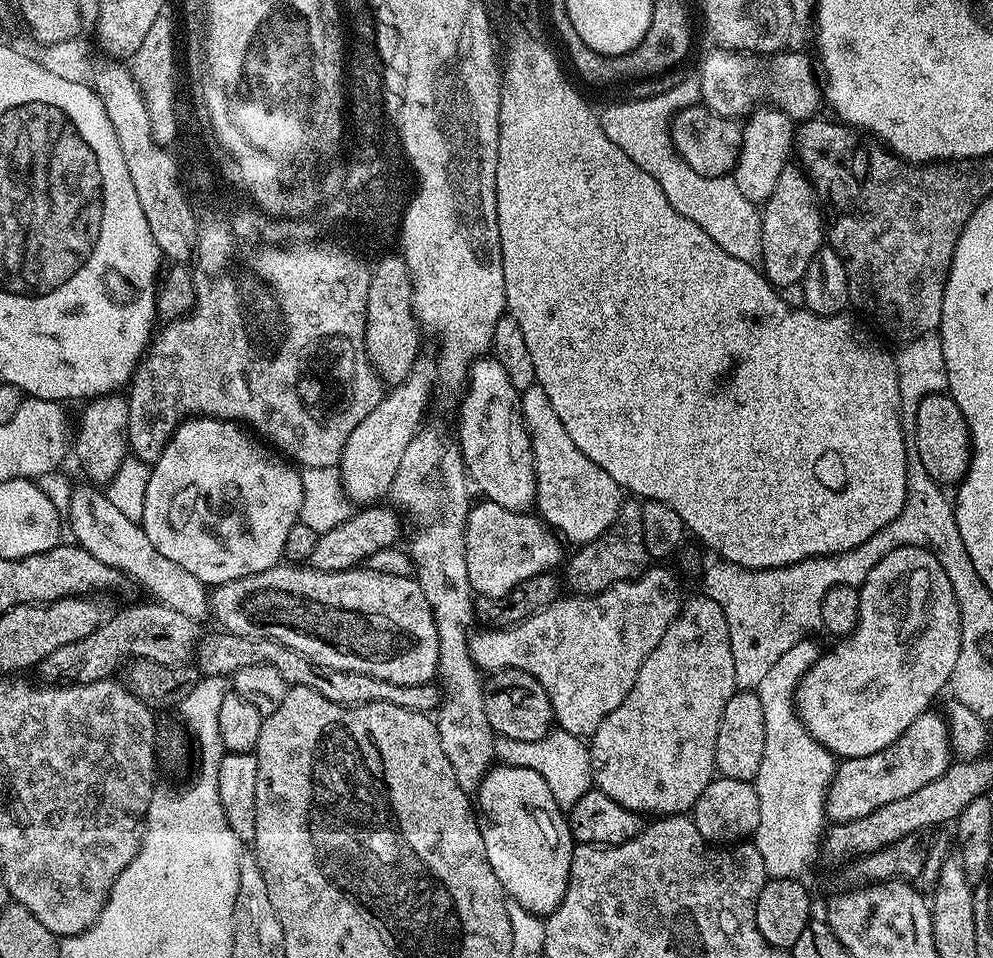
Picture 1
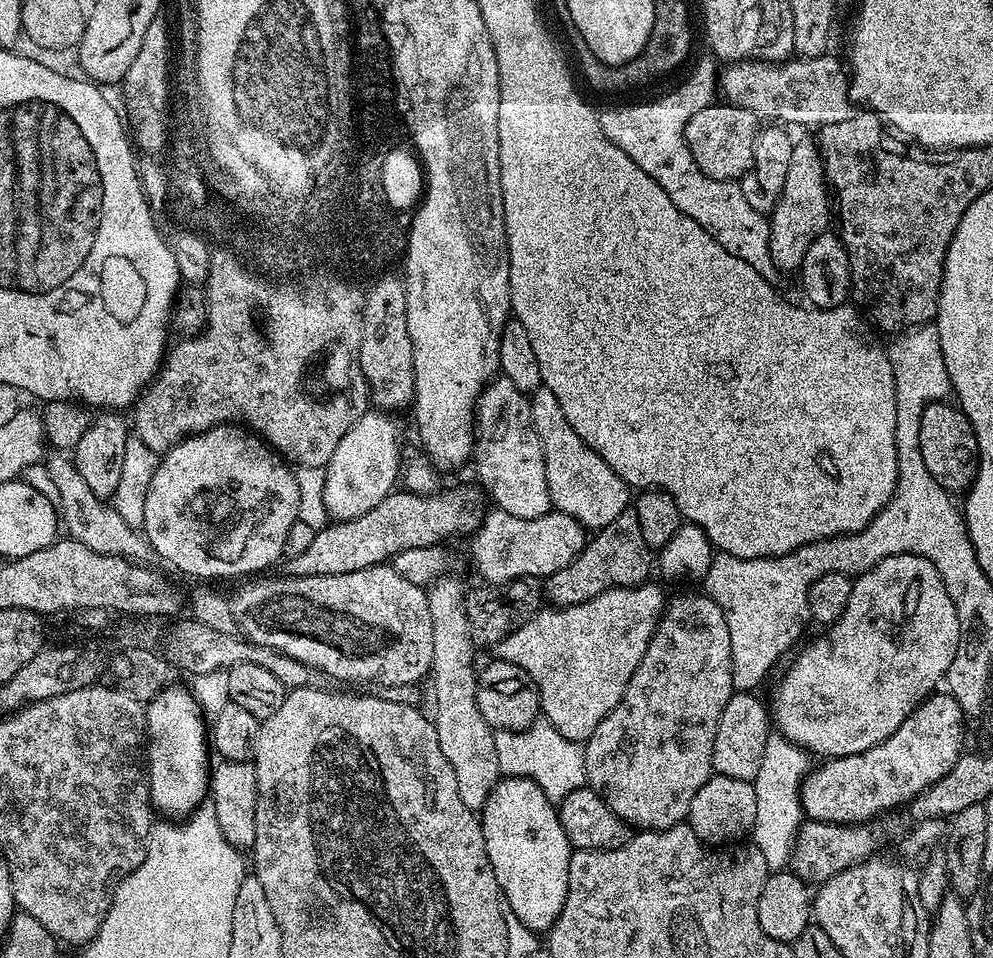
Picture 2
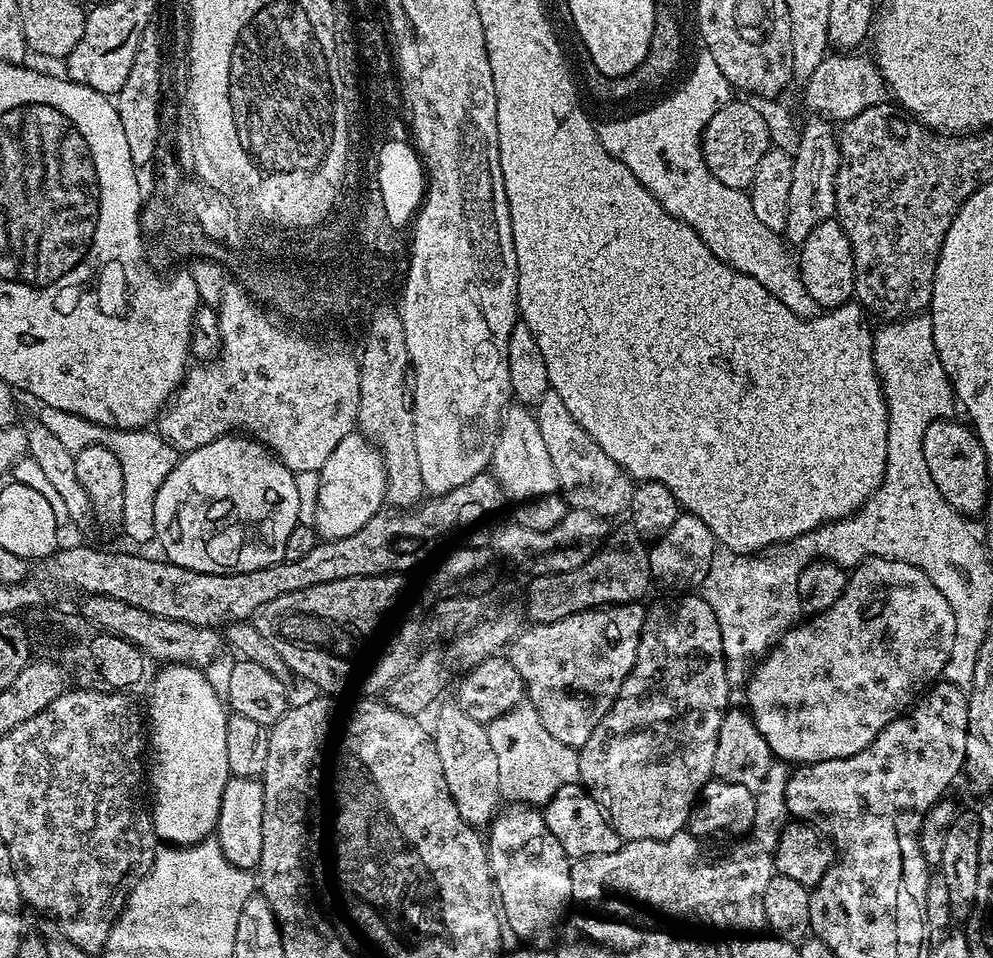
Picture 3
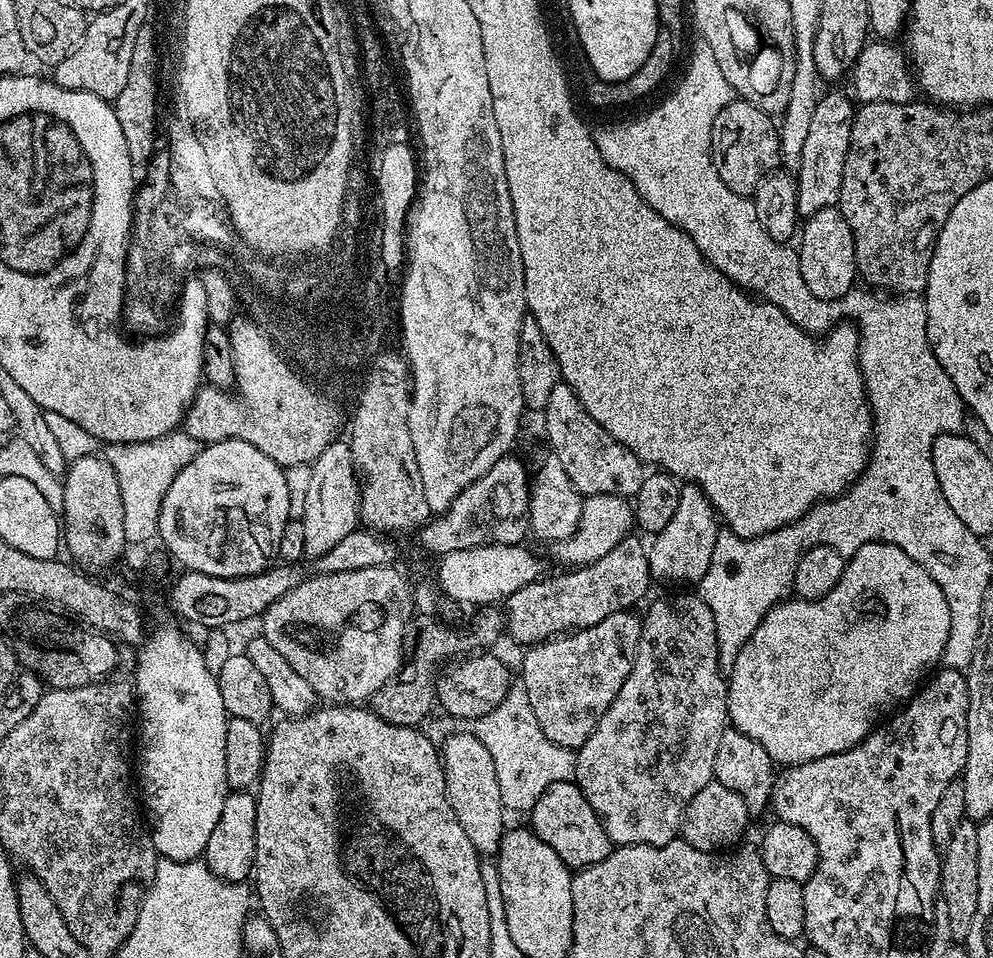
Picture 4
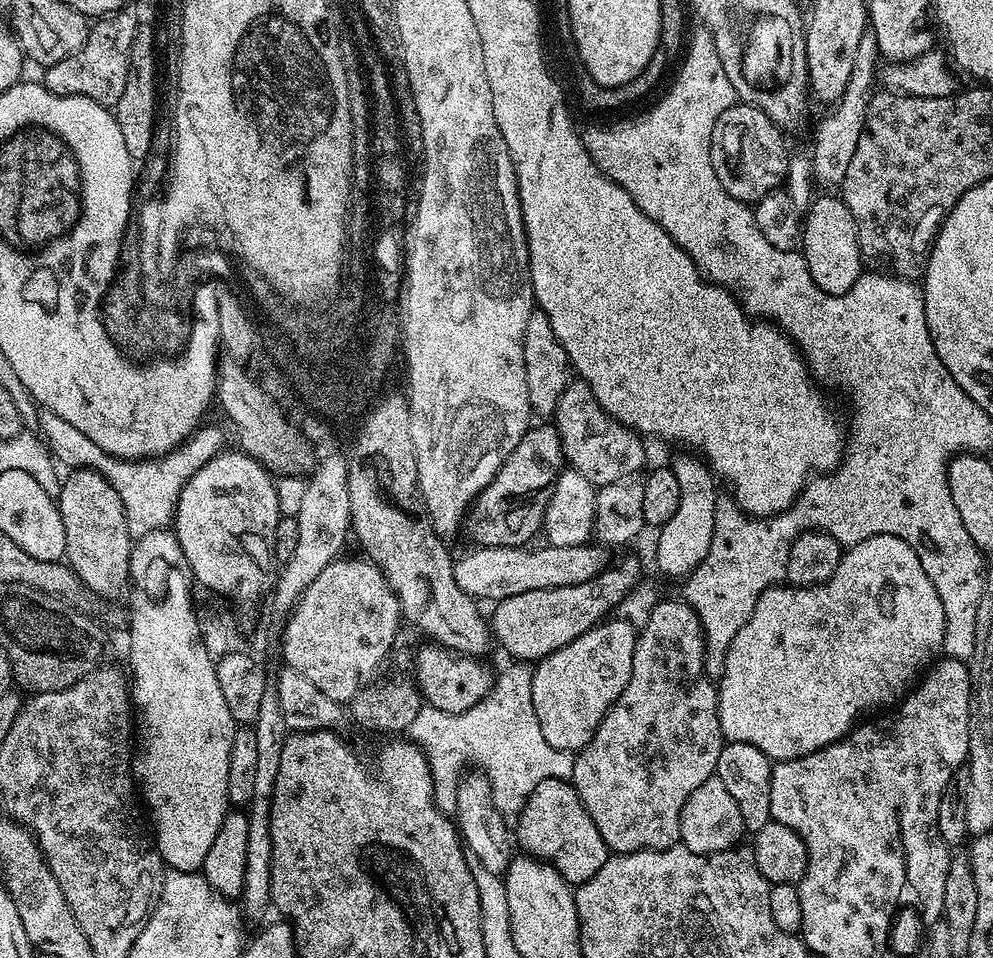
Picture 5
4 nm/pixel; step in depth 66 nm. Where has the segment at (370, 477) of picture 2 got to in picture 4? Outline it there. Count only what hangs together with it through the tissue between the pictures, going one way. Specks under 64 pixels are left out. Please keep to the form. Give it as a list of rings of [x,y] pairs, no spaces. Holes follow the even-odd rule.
[[[338,438],[311,465],[310,487],[306,493],[305,514],[303,517],[306,526],[306,550],[305,557],[315,558],[326,554],[330,546],[342,542],[346,534],[357,531],[361,523],[360,518],[360,494],[361,481],[358,479],[358,471],[352,460],[352,452],[349,445]]]

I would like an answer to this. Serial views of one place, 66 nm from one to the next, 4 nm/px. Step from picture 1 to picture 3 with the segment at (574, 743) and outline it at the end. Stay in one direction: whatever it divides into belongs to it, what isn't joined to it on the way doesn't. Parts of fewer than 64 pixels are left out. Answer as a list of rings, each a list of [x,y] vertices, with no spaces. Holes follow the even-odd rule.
[[[520,704],[514,710],[491,720],[486,727],[490,734],[490,747],[498,757],[500,795],[505,801],[543,806],[551,802],[562,786],[579,781],[579,751],[562,746],[558,738],[552,737],[546,726],[542,726],[538,710],[534,710],[532,704]]]

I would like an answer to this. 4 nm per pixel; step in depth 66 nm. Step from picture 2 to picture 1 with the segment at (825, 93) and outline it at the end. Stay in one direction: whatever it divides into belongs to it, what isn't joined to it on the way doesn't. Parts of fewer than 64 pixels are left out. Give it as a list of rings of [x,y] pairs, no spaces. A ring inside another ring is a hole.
[[[781,51],[775,58],[769,59],[772,61],[765,68],[755,64],[747,55],[737,59],[736,56],[725,55],[725,52],[704,54],[698,64],[703,107],[709,108],[719,116],[744,118],[763,101],[760,99],[765,96],[768,99],[765,101],[769,105],[779,108],[794,122],[813,119],[819,113],[816,111],[819,110],[820,104],[822,108],[822,84],[818,79],[817,69],[813,61],[811,64],[802,53],[788,51]]]

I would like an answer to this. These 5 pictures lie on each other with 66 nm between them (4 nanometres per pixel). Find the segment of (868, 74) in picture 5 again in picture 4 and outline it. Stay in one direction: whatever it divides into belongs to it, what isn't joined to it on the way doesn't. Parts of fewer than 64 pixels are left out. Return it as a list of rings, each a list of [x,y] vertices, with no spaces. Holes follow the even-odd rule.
[[[840,92],[821,95],[820,101],[814,106],[814,115],[810,121],[810,131],[806,143],[802,145],[802,162],[800,169],[794,174],[796,181],[796,201],[801,217],[807,218],[823,208],[835,208],[840,203],[842,190],[842,174],[846,166],[846,154],[850,150],[850,134],[852,133],[852,118],[854,115],[854,100],[851,95],[843,96]]]

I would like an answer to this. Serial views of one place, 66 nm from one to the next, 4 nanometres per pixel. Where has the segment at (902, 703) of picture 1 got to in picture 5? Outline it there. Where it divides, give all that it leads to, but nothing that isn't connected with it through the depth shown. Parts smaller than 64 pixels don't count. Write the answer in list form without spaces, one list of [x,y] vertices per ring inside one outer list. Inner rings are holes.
[[[878,534],[866,538],[866,542],[858,542],[851,545],[841,555],[838,562],[838,570],[834,570],[834,574],[830,574],[830,578],[821,584],[815,584],[812,588],[794,588],[791,586],[773,586],[767,588],[758,598],[758,606],[754,606],[754,614],[750,614],[750,618],[742,626],[742,630],[738,630],[738,634],[734,634],[734,640],[730,642],[728,653],[726,654],[726,662],[724,663],[724,672],[718,678],[718,687],[716,697],[718,698],[718,722],[722,726],[722,734],[725,741],[728,742],[750,742],[750,746],[758,746],[758,750],[762,750],[762,754],[766,754],[768,759],[773,762],[781,760],[793,760],[794,758],[802,758],[806,754],[814,754],[818,750],[822,750],[826,746],[830,746],[834,742],[838,742],[843,736],[848,735],[852,731],[854,725],[861,719],[860,716],[864,711],[872,712],[875,708],[884,708],[887,704],[895,705],[908,695],[910,689],[917,683],[918,677],[937,659],[938,653],[944,647],[944,611],[942,610],[942,598],[938,598],[938,590],[934,590],[934,582],[930,582],[930,578],[926,578],[926,570],[922,566],[922,562],[918,562],[918,554],[914,554],[914,550],[902,538],[898,538],[894,534]]]

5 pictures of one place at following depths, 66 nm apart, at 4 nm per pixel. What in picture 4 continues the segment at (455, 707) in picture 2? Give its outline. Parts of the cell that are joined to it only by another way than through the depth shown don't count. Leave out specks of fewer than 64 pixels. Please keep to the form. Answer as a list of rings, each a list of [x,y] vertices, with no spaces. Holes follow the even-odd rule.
[[[471,731],[456,732],[448,741],[442,744],[442,763],[444,765],[444,781],[446,782],[445,794],[450,802],[450,810],[458,814],[458,822],[462,822],[462,830],[466,830],[470,842],[474,842],[477,852],[481,857],[492,858],[500,851],[500,843],[506,831],[504,816],[506,809],[502,802],[502,794],[498,786],[498,774],[494,770],[494,758],[490,758],[490,750],[482,746],[482,742]]]

